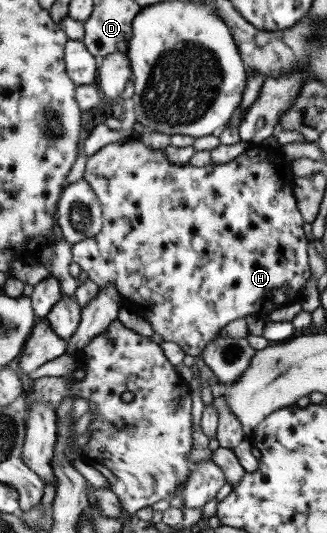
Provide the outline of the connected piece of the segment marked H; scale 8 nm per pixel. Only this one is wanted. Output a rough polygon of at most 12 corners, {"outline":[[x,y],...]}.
{"outline":[[278,151],[89,157],[73,261],[201,356],[310,274]]}

